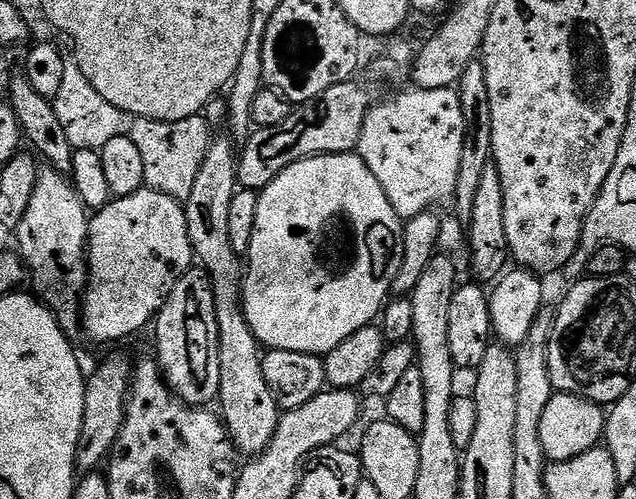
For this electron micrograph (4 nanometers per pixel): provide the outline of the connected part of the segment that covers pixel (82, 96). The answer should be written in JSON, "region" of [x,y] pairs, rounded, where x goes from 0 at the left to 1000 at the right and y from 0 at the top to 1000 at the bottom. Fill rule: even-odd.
{"region":[[[101,116],[102,146],[96,152],[96,178],[90,178],[85,194],[86,224],[96,242],[96,259],[102,259],[113,295],[127,303],[156,303],[178,275],[204,273],[212,238],[184,210],[171,210],[146,170],[140,170],[140,154],[127,146],[116,116]]]}

